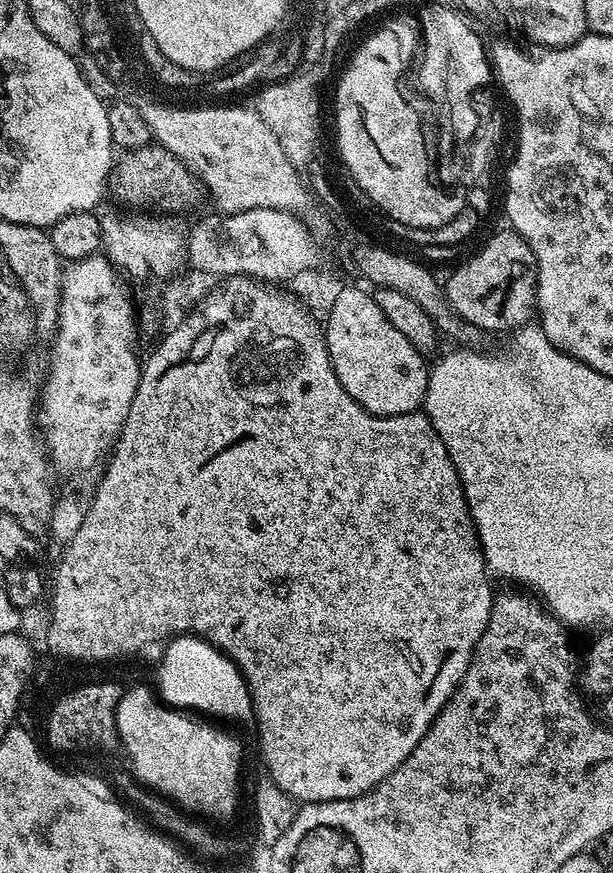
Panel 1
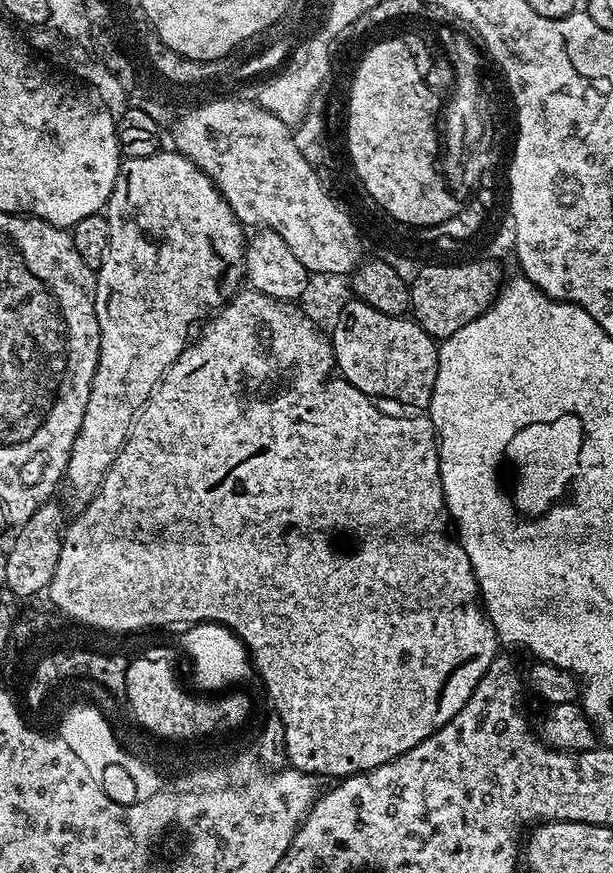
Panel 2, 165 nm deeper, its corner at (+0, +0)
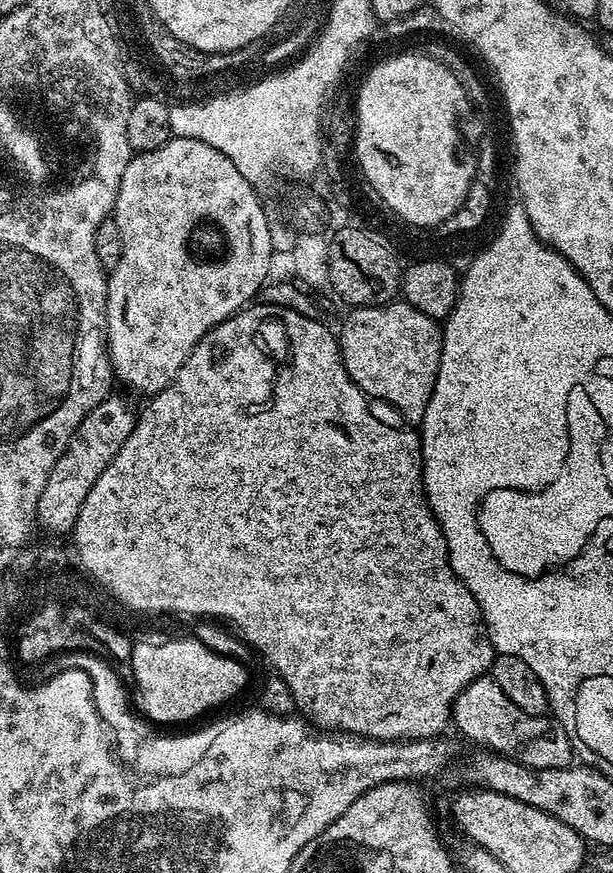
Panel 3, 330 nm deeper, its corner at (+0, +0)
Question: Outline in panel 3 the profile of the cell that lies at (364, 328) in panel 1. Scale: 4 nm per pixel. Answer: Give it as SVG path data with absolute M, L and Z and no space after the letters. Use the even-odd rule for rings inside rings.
M407 302L380 304L376 308L353 307L349 312L352 313L345 318L344 329L339 329L338 339L340 357L350 378L365 396L373 401L385 400L397 408L405 425L423 425L442 358L441 325Z

